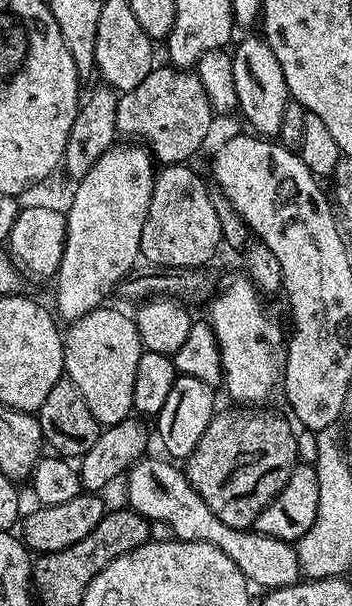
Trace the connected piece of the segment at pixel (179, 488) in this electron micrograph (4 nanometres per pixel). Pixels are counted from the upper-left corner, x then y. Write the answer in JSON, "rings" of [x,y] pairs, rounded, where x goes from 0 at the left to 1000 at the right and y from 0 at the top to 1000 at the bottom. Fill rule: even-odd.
{"rings":[[[412,752],[361,777],[361,833],[372,840],[418,855],[423,863],[469,861],[500,880],[491,883],[503,889],[526,894],[582,894],[631,904],[631,911],[642,911],[642,917],[653,917],[653,924],[676,931],[676,937],[719,969],[830,967],[838,960],[855,959],[852,932],[832,896],[804,894],[778,884],[733,881],[716,871],[668,875],[631,865],[631,858],[619,858],[608,845],[597,845],[585,825],[574,825],[574,818],[551,812],[531,781],[514,771],[511,776],[500,771],[509,767],[455,756]]]}

